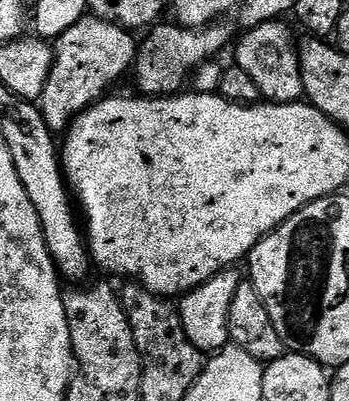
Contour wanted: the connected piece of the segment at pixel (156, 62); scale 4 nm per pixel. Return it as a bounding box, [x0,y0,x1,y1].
[135,20,233,96]

